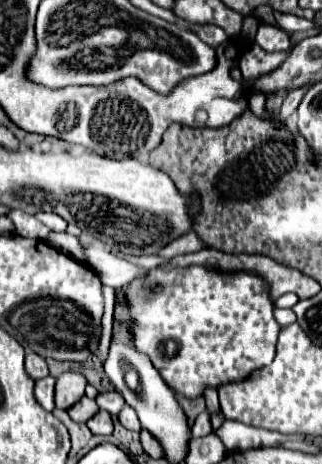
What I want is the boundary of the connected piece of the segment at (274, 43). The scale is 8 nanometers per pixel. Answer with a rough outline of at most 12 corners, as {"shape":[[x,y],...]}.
{"shape":[[259,25],[257,43],[267,53],[289,51],[289,37]]}

